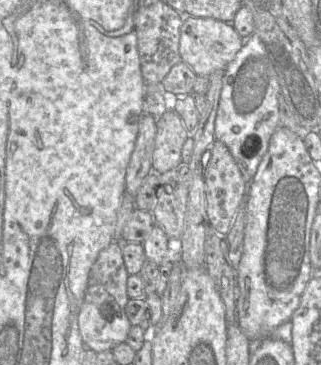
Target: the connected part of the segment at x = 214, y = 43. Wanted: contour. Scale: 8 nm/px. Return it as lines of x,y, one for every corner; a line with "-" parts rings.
185,16
181,27
179,52
182,62
186,63
197,76
208,77
217,70
224,70
235,58
243,45
243,38
237,33
231,23
212,18

